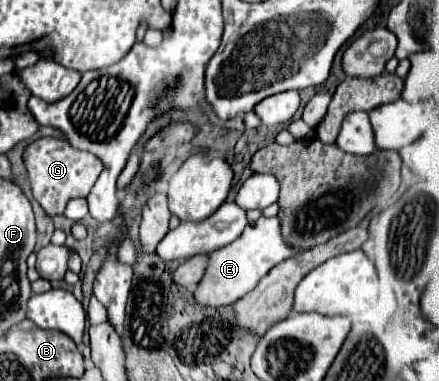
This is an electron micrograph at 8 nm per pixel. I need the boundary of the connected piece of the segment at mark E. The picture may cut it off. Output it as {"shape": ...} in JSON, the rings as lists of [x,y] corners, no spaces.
{"shape":[[[261,216],[255,224],[249,224],[243,234],[233,240],[229,246],[223,246],[219,250],[213,250],[209,254],[209,262],[205,268],[205,274],[195,290],[195,300],[201,306],[227,306],[237,302],[241,296],[251,292],[253,286],[281,260],[295,256],[299,250],[289,248],[281,238],[281,224],[279,218],[265,218]]]}

